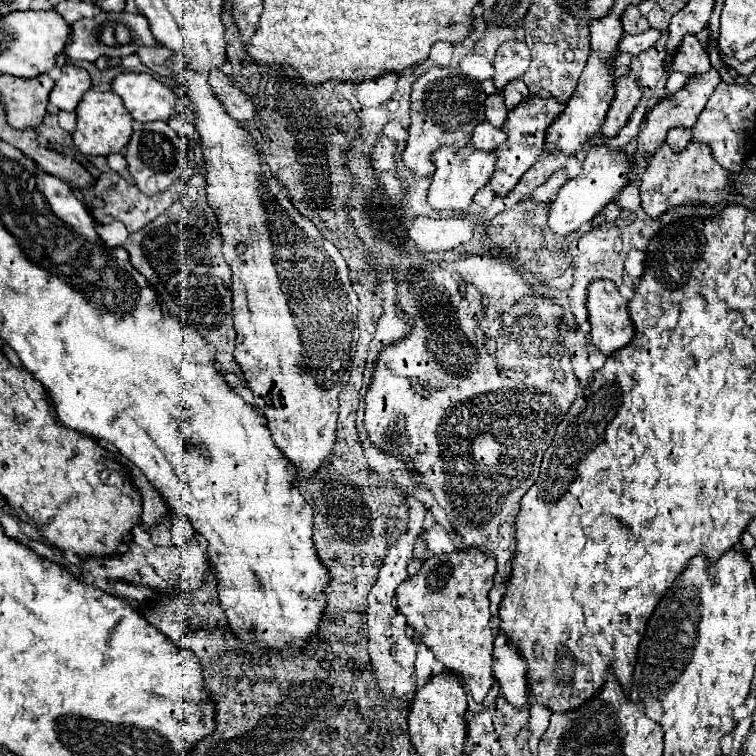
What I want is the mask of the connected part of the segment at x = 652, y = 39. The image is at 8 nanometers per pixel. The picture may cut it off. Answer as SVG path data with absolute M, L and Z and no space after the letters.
M650 28L648 32L644 34L638 34L638 36L624 36L620 40L620 52L628 52L628 54L640 54L644 50L648 50L652 44L656 44L660 40L662 32L660 30L654 30Z

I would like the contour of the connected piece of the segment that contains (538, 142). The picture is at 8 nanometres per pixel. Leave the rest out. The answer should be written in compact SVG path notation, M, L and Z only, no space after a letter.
M530 96L524 102L520 102L514 110L508 112L508 122L502 126L502 130L508 134L508 138L504 144L500 144L500 148L496 148L496 154L498 154L496 172L490 180L490 186L496 194L506 196L508 192L512 192L514 186L518 184L518 180L522 178L522 174L528 168L532 168L532 164L538 160L538 156L544 150L546 128L560 116L562 110L564 110L564 106L558 104L554 98Z

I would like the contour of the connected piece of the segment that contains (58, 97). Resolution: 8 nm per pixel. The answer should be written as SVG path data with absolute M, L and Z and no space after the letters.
M66 64L62 66L62 76L56 80L52 92L50 92L50 102L54 106L58 106L60 110L66 112L74 112L80 98L84 96L84 92L88 92L92 86L90 76L86 70Z

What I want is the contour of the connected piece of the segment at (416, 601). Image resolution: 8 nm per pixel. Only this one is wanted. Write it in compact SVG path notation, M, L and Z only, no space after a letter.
M462 550L428 558L422 568L400 584L396 590L398 612L406 616L406 624L414 630L446 670L462 676L464 684L478 704L484 702L492 678L492 646L494 634L490 630L488 592L496 572L494 558L486 558L482 550Z

